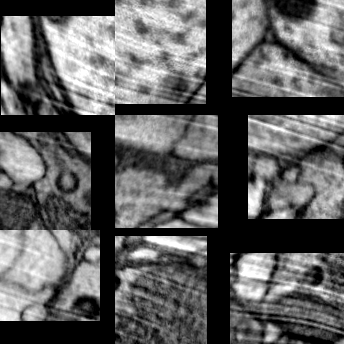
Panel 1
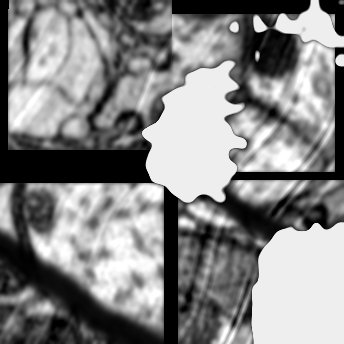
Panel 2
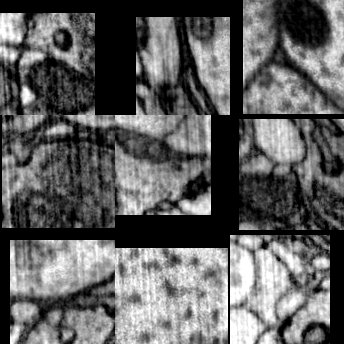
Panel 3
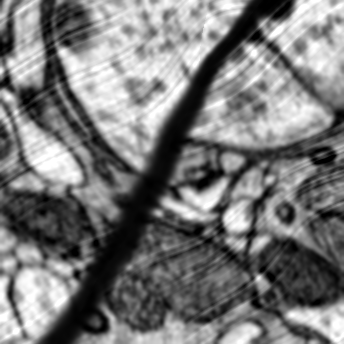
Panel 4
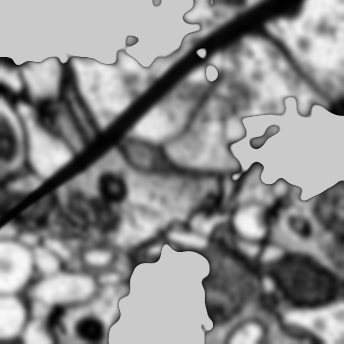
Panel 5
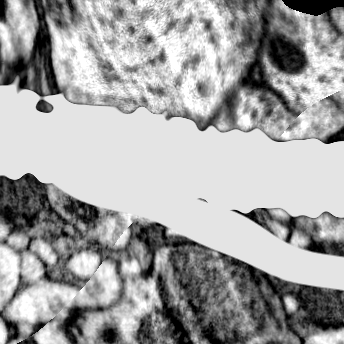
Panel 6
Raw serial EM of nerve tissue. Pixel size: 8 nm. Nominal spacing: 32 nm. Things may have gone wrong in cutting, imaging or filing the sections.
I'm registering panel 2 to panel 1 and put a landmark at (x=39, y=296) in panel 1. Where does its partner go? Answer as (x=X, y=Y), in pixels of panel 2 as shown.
(x=81, y=107)

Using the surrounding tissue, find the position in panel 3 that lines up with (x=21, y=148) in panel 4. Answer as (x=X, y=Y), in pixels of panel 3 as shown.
(x=252, y=128)

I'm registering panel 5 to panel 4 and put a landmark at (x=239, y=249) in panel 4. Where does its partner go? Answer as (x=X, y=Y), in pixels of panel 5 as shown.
(x=251, y=254)

